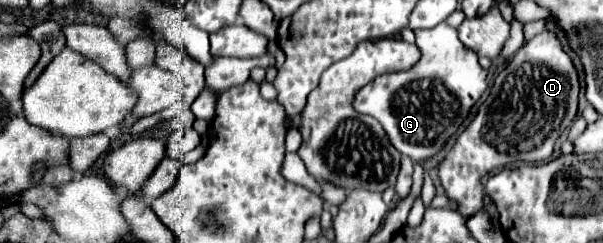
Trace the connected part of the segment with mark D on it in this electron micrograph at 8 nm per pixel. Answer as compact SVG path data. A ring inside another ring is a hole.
M555 31L539 33L527 41L497 75L491 95L481 103L477 117L439 165L441 185L449 199L457 203L457 213L469 217L483 207L481 179L489 171L513 163L547 161L555 141L577 117L579 91L579 73Z

